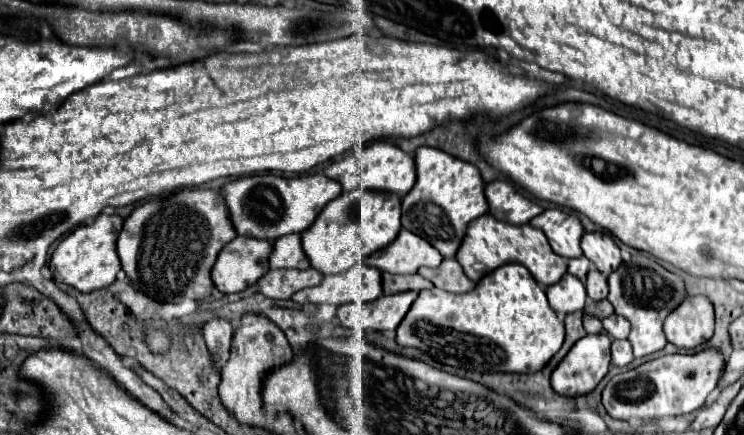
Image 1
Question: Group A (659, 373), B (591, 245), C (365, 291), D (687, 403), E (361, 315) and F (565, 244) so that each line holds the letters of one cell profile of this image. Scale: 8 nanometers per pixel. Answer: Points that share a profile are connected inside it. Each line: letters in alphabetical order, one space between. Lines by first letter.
A D
B
C
E
F

